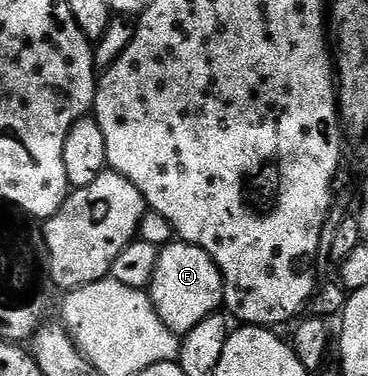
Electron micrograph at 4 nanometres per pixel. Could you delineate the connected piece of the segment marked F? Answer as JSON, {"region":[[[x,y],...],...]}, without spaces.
{"region":[[[173,241],[160,248],[158,265],[150,288],[152,305],[162,325],[178,337],[190,333],[194,325],[206,321],[206,317],[217,314],[224,301],[224,278],[214,261],[201,247],[192,243]]]}

